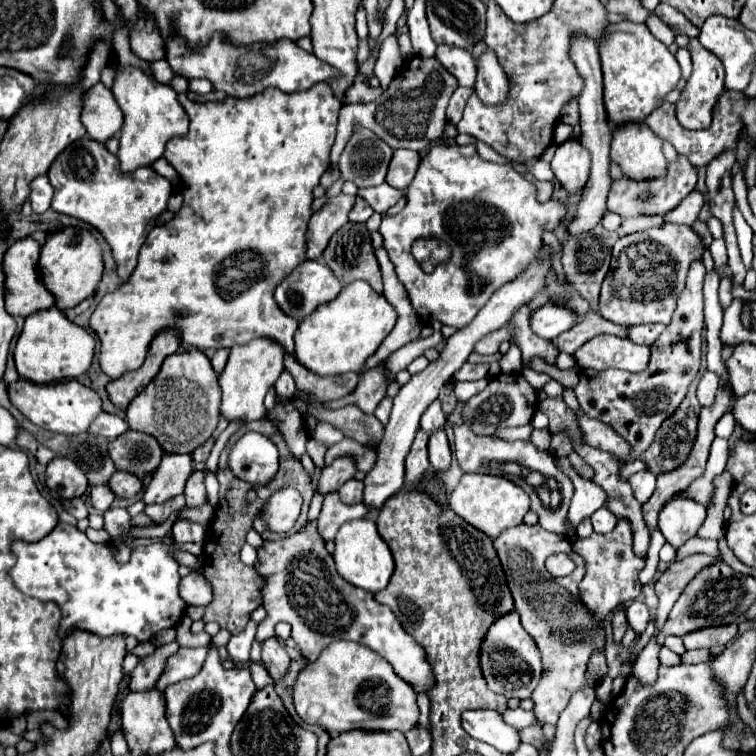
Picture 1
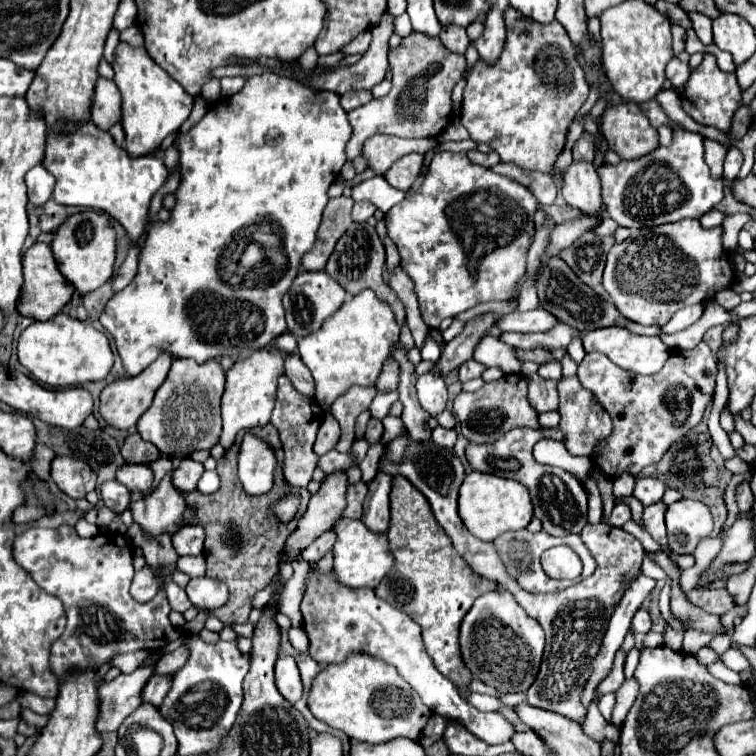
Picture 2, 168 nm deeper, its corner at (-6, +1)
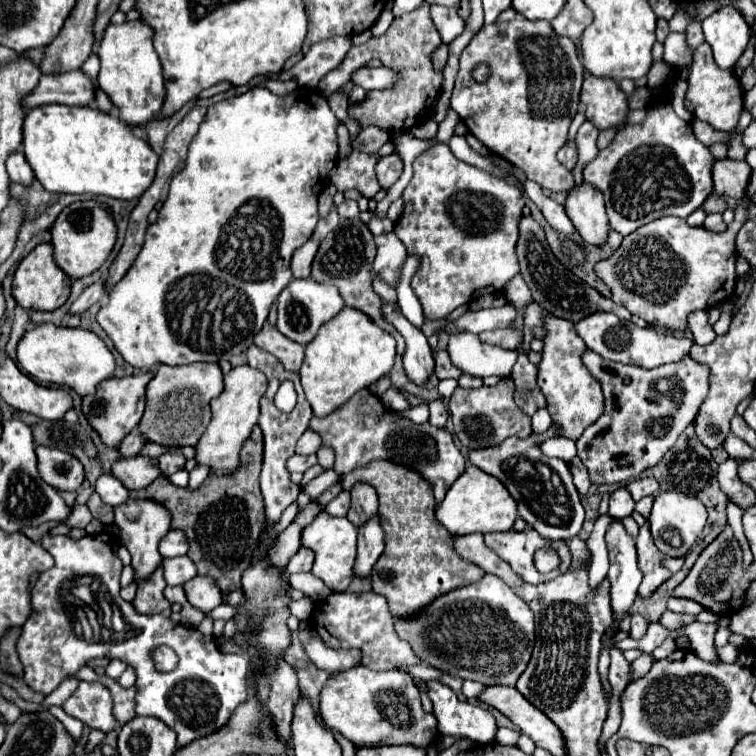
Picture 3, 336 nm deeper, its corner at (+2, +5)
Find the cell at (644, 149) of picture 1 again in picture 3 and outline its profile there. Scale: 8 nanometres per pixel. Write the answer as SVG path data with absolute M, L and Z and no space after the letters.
M588 75L582 85L580 105L584 109L586 119L594 123L598 129L608 129L614 125L624 127L626 123L628 113L626 95L612 79Z

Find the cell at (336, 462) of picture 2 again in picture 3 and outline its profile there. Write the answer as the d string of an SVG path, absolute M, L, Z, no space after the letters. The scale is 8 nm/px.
M292 455L292 457L286 461L286 469L288 469L290 473L294 473L294 471L304 473L304 471L306 471L306 469L310 469L312 465L316 465L316 455L308 455L308 457Z

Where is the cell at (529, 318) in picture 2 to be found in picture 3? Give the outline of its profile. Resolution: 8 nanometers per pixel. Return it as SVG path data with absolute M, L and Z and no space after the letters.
M506 305L500 309L480 309L480 311L468 311L464 315L460 315L454 321L446 321L444 325L444 333L448 335L458 335L458 333L474 333L480 335L482 331L490 331L490 329L498 329L498 327L508 327L514 321L514 307Z

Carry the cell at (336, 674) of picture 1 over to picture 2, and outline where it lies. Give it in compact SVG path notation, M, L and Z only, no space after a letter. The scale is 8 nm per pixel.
M350 653L342 663L326 665L312 681L308 695L308 709L316 719L324 721L326 725L344 731L354 741L366 741L366 743L386 743L396 737L408 737L418 741L424 725L432 717L432 711L422 703L420 695L410 687L410 683L406 683L398 675L394 667L366 653Z

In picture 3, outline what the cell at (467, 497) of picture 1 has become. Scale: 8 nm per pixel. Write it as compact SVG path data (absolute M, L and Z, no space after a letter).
M468 465L466 471L454 481L448 489L442 503L436 505L436 519L452 533L452 535L470 535L470 533L492 533L512 529L518 511L514 507L514 499L498 479L484 473L476 465Z

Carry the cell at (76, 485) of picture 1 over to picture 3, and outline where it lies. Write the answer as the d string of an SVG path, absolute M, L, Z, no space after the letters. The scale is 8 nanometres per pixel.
M36 447L38 455L38 473L40 477L58 491L76 491L84 481L82 463L60 449L54 447Z

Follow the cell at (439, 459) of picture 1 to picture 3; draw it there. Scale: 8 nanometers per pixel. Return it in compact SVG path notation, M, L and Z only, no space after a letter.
M442 399L430 401L430 423L434 427L444 427L446 425L446 419L448 419L448 411L446 411Z

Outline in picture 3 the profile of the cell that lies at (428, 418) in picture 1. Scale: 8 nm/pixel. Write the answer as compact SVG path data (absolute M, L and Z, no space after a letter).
M384 301L382 315L406 341L406 351L402 355L406 375L416 385L424 385L428 381L430 373L434 371L434 355L432 355L432 349L428 345L426 335L418 327L414 327L412 323L406 321L406 317L402 315L402 311L396 303Z

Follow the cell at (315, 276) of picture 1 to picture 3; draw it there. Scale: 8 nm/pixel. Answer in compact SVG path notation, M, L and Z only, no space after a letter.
M292 279L288 283L288 287L278 297L278 321L276 321L276 327L288 339L292 339L292 341L296 341L300 345L306 345L316 337L318 329L324 323L328 323L332 317L336 317L342 311L342 307L344 307L344 303L342 303L342 297L338 295L336 287L314 283L312 279Z

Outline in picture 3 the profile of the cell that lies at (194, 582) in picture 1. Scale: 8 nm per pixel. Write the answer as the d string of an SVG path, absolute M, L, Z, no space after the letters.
M194 577L184 585L186 597L188 601L200 609L202 613L212 611L214 607L218 607L222 603L222 593L218 583L214 583L214 579L210 577Z

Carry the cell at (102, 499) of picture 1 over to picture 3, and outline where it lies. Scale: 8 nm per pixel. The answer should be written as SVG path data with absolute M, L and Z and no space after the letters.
M100 475L94 487L96 487L96 493L102 497L102 501L112 507L124 503L130 495L130 491L114 475Z

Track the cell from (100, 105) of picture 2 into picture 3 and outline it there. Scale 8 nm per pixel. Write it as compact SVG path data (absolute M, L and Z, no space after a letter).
M66 71L62 75L42 75L32 93L22 99L26 109L34 105L92 105L96 85L82 71Z

